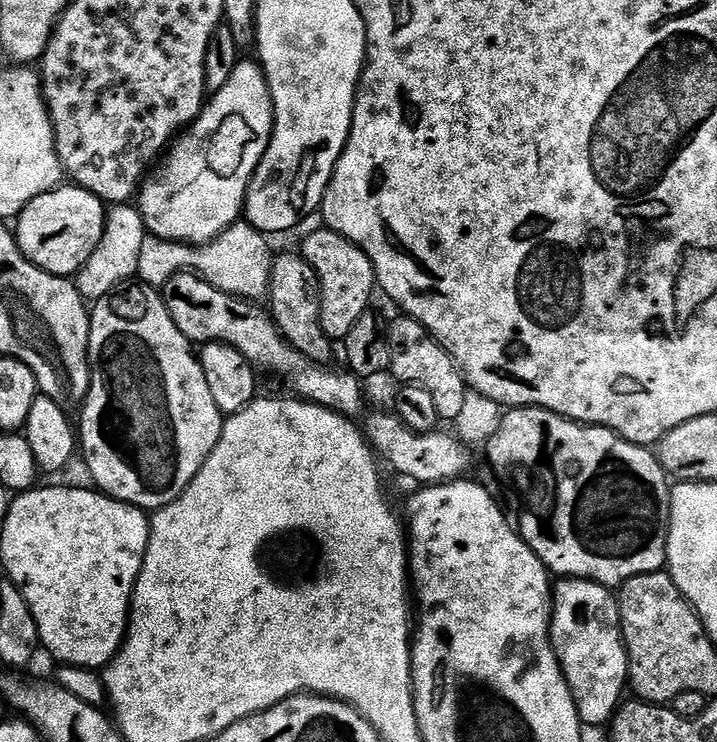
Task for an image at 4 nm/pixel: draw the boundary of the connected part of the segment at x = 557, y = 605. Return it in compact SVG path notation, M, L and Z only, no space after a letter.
M564 578L550 596L552 649L564 671L581 725L604 724L625 699L628 679L628 651L620 633L620 605L617 597L593 580Z

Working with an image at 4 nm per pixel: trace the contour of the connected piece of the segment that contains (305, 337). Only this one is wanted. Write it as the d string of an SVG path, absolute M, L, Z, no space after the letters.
M280 253L272 261L271 282L269 284L268 305L270 315L280 329L281 336L292 348L313 364L329 365L334 356L331 337L321 326L319 280L316 272L299 253Z

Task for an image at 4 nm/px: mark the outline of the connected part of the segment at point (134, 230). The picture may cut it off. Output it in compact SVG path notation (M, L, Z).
M117 204L109 207L104 222L104 233L98 242L96 252L82 265L74 277L77 290L85 301L95 302L110 294L121 284L131 281L138 270L138 254L142 250L142 242L146 235L144 219L140 217L140 209L128 204Z

